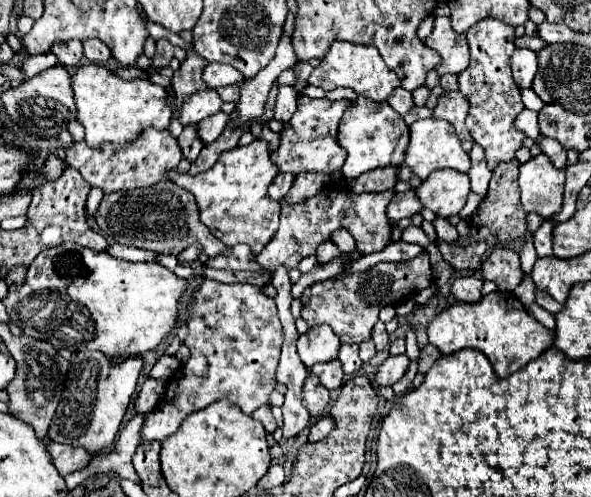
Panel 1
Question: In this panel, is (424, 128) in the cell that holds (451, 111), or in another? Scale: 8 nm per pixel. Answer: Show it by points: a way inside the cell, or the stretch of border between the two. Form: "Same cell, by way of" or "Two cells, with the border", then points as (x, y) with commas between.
Two cells, with the border (432, 116), (453, 125), (463, 149), (469, 154)

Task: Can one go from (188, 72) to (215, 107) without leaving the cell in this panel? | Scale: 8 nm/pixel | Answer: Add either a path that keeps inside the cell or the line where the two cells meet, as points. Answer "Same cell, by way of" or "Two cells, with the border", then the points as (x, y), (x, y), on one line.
Two cells, with the border (169, 93), (174, 98), (177, 98), (179, 102), (183, 102), (193, 93), (206, 91), (210, 88)

